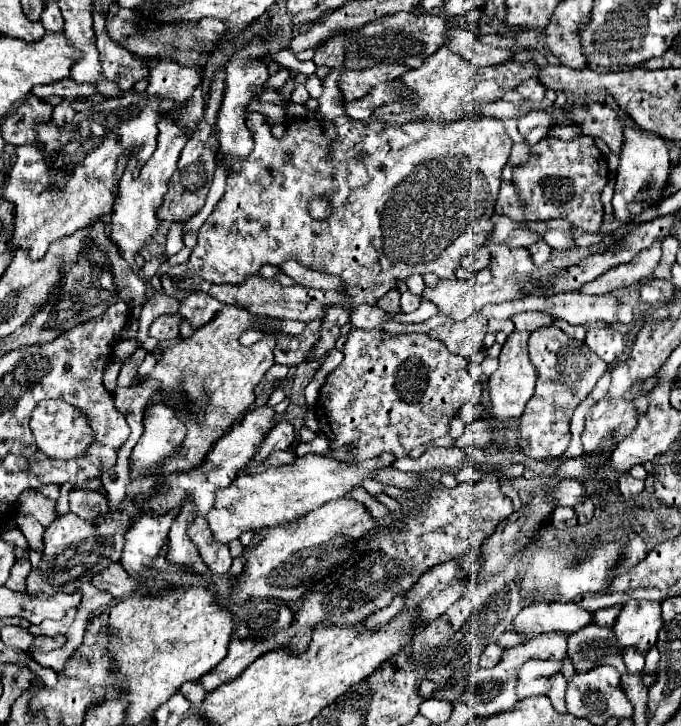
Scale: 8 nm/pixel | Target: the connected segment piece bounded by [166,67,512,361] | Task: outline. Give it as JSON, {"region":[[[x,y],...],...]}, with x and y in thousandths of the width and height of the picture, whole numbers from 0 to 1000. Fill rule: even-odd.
{"region":[[[490,95],[482,109],[476,109],[476,131],[470,134],[470,147],[458,161],[435,161],[435,164],[423,164],[420,167],[420,183],[414,191],[402,191],[396,186],[394,172],[388,169],[388,164],[382,161],[382,156],[364,156],[364,175],[373,186],[373,205],[367,208],[367,213],[361,219],[355,219],[352,225],[352,236],[349,238],[338,238],[332,247],[332,266],[329,271],[320,277],[317,288],[311,291],[311,296],[302,302],[302,307],[297,310],[294,318],[300,318],[300,324],[294,324],[291,318],[291,335],[279,348],[279,357],[267,365],[256,365],[247,371],[247,382],[253,390],[267,390],[270,384],[282,384],[282,382],[297,382],[305,390],[314,393],[326,393],[326,390],[352,390],[361,379],[376,376],[376,371],[382,371],[385,365],[408,365],[420,357],[435,357],[441,365],[446,365],[449,371],[458,373],[470,373],[470,376],[482,376],[482,379],[493,379],[505,387],[505,415],[502,417],[488,417],[488,420],[476,420],[476,437],[473,437],[473,450],[470,450],[470,467],[458,475],[458,481],[452,483],[452,489],[446,492],[446,497],[461,497],[461,494],[473,494],[479,492],[488,481],[490,472],[499,461],[499,450],[505,445],[514,442],[514,431],[532,420],[549,420],[561,406],[567,406],[573,398],[581,395],[584,384],[596,384],[599,379],[608,376],[640,376],[646,384],[667,384],[667,373],[675,368],[675,357],[684,346],[705,340],[714,335],[714,318],[720,318],[720,299],[725,296],[725,280],[731,271],[731,260],[734,260],[734,241],[740,227],[746,225],[749,216],[749,205],[752,205],[752,191],[740,183],[737,167],[734,164],[720,164],[720,161],[708,161],[708,164],[678,164],[673,169],[558,169],[555,164],[543,161],[540,167],[523,167],[514,164],[505,153],[502,139],[502,125],[496,125],[496,103],[502,103],[508,95]],[[464,269],[479,269],[482,277],[490,277],[490,288],[482,304],[464,304],[455,302],[452,296],[452,277],[461,274]]]}

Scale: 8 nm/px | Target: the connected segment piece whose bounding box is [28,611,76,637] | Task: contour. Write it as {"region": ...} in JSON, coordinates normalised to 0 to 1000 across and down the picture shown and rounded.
{"region":[[[100,842],[100,847],[88,855],[62,855],[59,861],[44,861],[41,864],[41,872],[44,875],[68,875],[68,877],[85,877],[85,875],[94,875],[100,869],[100,864],[106,861],[112,844],[109,842]]]}

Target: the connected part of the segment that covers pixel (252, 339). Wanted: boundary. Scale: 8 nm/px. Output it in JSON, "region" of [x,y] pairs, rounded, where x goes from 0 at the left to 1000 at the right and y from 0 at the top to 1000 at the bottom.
{"region":[[[364,453],[352,463],[352,472],[358,477],[369,477],[389,464],[389,460],[377,453]]]}

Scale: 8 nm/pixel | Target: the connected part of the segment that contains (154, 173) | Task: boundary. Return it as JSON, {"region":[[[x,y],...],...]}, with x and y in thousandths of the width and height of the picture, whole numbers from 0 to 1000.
{"region":[[[241,161],[232,167],[232,202],[226,208],[226,213],[206,230],[203,236],[203,247],[194,244],[200,222],[194,219],[191,227],[185,230],[179,247],[176,247],[176,266],[173,266],[173,280],[167,280],[164,296],[162,296],[162,329],[170,335],[176,351],[188,360],[197,360],[197,351],[211,340],[214,332],[223,329],[223,324],[232,318],[235,304],[226,299],[226,288],[232,285],[232,280],[238,280],[238,269],[244,269],[247,258],[247,247],[256,238],[258,222],[264,219],[264,208],[270,205],[270,200],[276,197],[282,180],[276,175],[264,175],[258,164],[253,161]]]}

